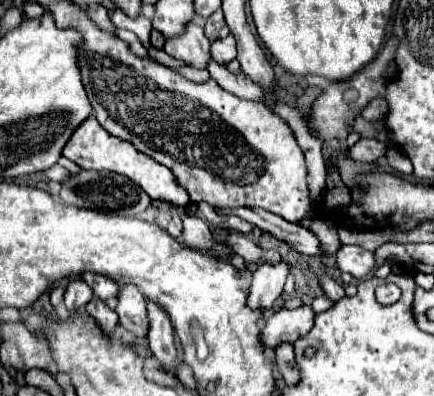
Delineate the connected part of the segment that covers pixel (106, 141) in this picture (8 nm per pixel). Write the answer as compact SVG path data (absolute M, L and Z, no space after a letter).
M90 115L90 119L86 119L86 123L82 123L82 127L78 127L78 131L74 131L70 143L66 143L66 147L62 149L62 155L68 157L70 161L74 161L80 169L96 169L96 171L106 169L106 171L126 175L132 181L136 181L152 199L164 199L178 207L188 205L188 193L176 185L170 169L154 163L150 157L136 151L130 143L112 137L106 129L100 127L100 123L92 115Z

